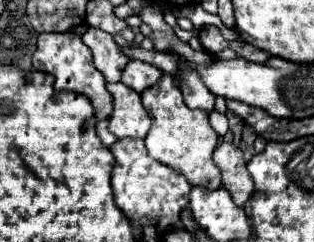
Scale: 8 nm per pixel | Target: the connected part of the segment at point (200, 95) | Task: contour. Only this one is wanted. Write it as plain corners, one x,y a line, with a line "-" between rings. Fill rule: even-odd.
183,69
183,85
181,85
185,103
191,109
203,109
203,111
211,111
213,103
215,103
215,95
211,95
211,91
203,85
199,73
195,69

